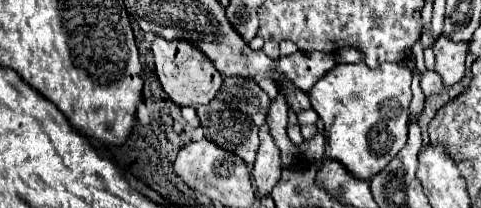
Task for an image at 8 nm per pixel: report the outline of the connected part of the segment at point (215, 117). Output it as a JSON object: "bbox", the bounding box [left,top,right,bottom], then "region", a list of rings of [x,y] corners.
{"bbox":[197,99,259,165],"region":[[[213,99],[207,105],[199,105],[197,115],[209,141],[227,151],[233,151],[247,165],[253,165],[255,153],[259,149],[259,129],[249,115],[229,109],[219,99]]]}

